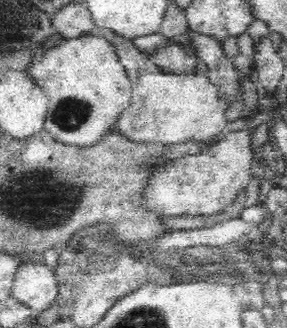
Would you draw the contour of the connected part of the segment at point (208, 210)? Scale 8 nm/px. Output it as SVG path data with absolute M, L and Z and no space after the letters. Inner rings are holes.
M235 129L224 139L214 143L199 154L183 155L171 161L171 165L165 171L159 171L153 175L153 181L145 189L145 198L151 208L161 212L165 216L176 217L179 214L213 214L226 207L239 191L243 191L253 177L250 171L252 160L251 137L245 129Z

